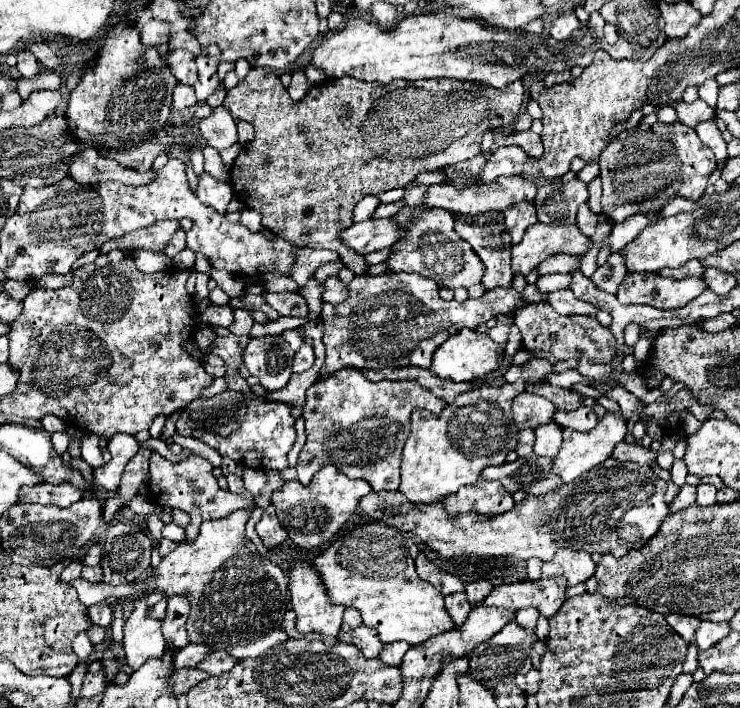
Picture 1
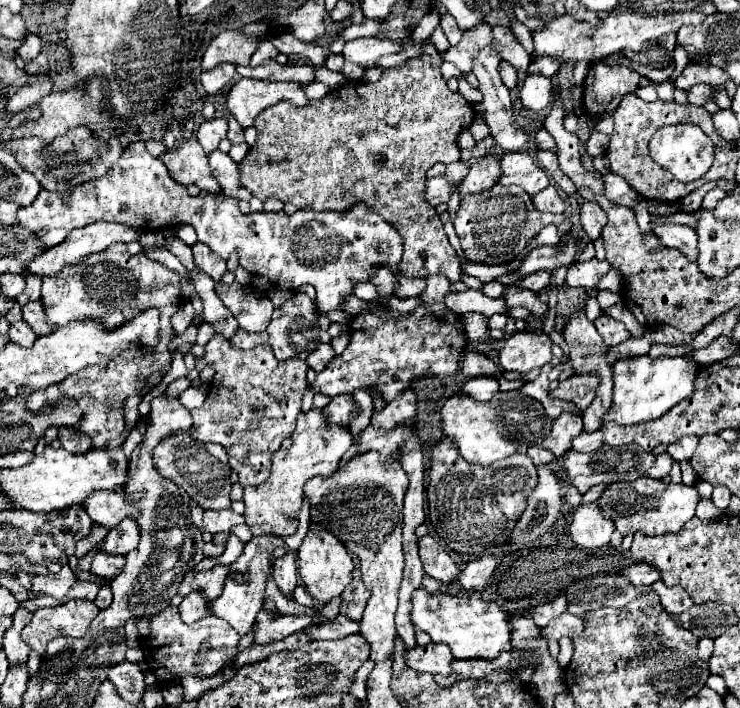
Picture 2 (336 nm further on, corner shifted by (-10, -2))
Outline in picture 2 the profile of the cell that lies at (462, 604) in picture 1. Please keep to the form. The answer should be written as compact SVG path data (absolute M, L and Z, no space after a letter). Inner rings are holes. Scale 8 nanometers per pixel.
M483 556L483 558L477 558L477 560L469 562L461 570L459 586L463 586L463 590L483 592L487 588L487 582L489 582L495 566L497 566L497 560L493 556Z

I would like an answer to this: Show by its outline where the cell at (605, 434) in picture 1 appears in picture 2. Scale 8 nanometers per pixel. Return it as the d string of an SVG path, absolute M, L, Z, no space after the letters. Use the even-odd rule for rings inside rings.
M681 356L677 358L629 358L615 362L613 366L613 404L603 416L603 424L641 424L661 418L669 408L693 394L693 382L699 374L699 366Z

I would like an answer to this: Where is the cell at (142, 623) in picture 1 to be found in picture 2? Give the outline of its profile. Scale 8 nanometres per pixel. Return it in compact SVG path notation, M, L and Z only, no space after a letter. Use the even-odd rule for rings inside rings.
M193 592L189 596L183 598L183 602L179 604L179 614L181 614L181 620L185 624L193 624L197 622L199 618L203 616L209 616L207 614L207 600L203 600L203 596L199 592Z

